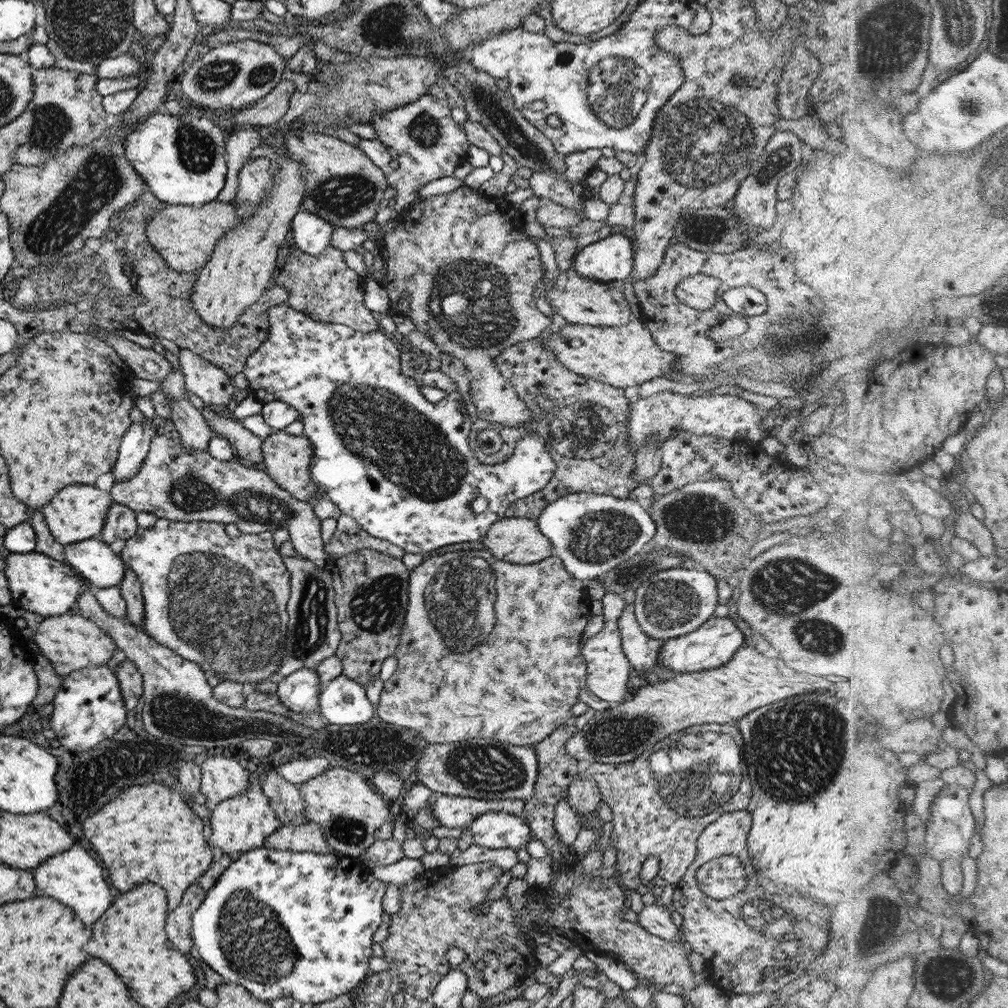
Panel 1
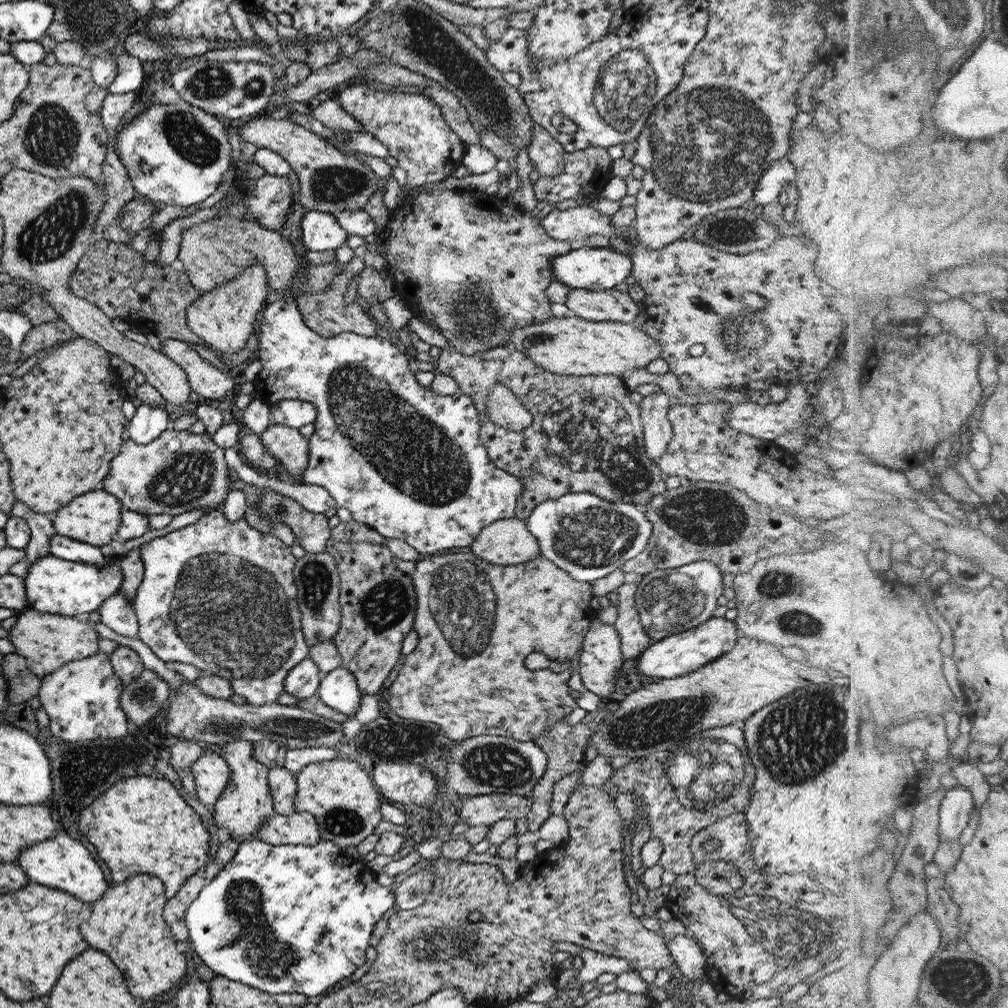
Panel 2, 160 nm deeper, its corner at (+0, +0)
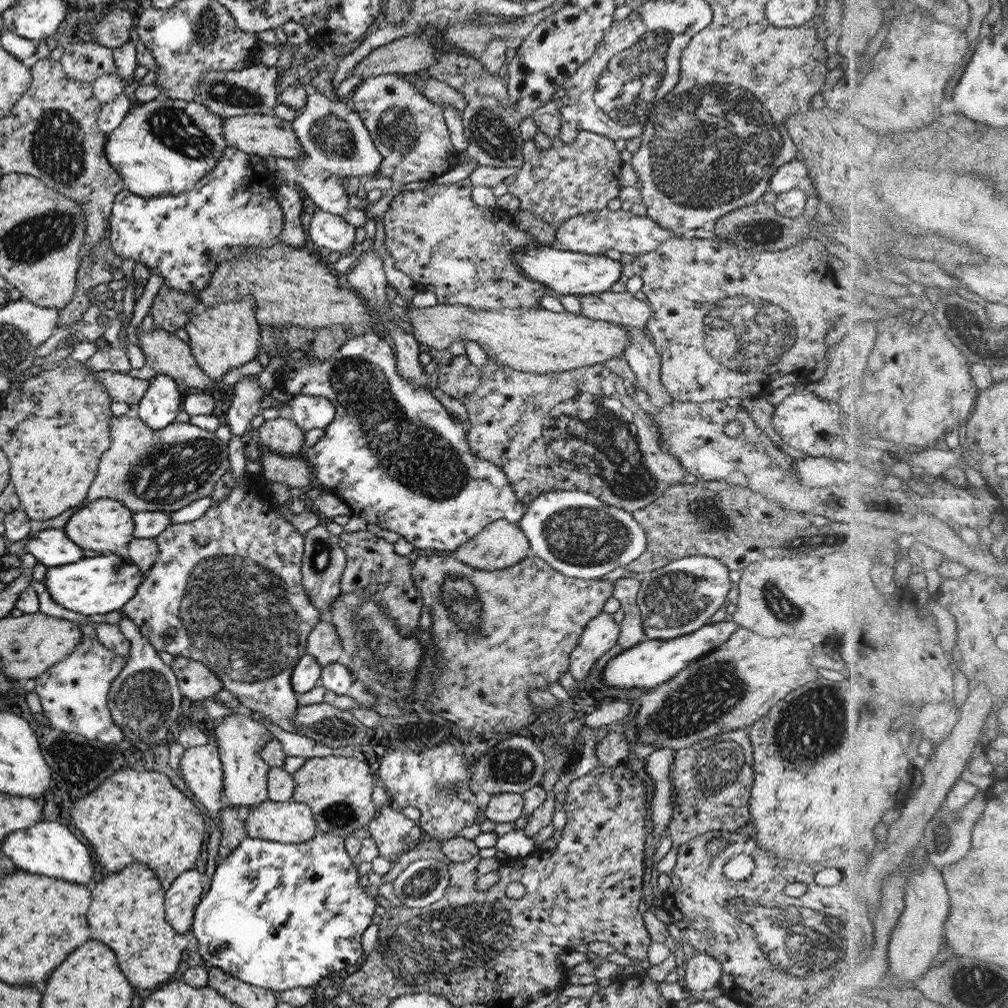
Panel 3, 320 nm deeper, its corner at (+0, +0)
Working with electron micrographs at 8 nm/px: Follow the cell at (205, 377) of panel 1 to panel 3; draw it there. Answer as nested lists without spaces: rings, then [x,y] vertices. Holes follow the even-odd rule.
[[[154,328],[151,332],[137,329],[135,334],[138,340],[138,347],[141,349],[144,356],[144,364],[140,369],[135,369],[129,372],[129,377],[149,380],[155,375],[164,374],[181,382],[182,388],[185,391],[188,391],[191,388],[197,389],[197,392],[205,392],[210,389],[213,390],[212,387],[215,382],[217,383],[217,380],[209,378],[197,366],[196,360],[190,353],[188,344],[181,341],[174,333]]]

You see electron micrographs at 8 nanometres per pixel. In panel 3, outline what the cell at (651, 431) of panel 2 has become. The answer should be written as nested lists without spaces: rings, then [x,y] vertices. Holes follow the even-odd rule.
[[[629,332],[623,358],[638,382],[637,388],[646,393],[647,401],[644,408],[649,416],[653,409],[658,411],[673,401],[661,386],[660,356],[647,335],[642,332]]]

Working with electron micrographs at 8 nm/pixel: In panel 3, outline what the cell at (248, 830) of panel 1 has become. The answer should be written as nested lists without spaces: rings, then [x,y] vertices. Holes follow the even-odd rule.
[[[238,709],[230,716],[225,716],[218,726],[210,727],[216,738],[224,773],[222,791],[227,799],[227,805],[249,808],[268,800],[266,774],[269,766],[261,760],[260,749],[267,741],[273,739],[273,735],[259,722],[260,718],[262,717],[255,711]]]

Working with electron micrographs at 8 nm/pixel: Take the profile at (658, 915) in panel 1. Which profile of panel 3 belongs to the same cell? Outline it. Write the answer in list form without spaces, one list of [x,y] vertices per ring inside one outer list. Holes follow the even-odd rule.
[[[693,953],[693,956],[685,961],[684,990],[688,993],[703,992],[703,990],[711,990],[713,986],[718,986],[722,970],[721,965],[713,956]]]

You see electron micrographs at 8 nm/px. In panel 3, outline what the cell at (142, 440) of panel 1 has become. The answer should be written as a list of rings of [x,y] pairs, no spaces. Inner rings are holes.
[[[160,374],[153,376],[147,390],[137,402],[137,418],[151,430],[164,429],[174,422],[177,412],[182,387],[170,376]]]

